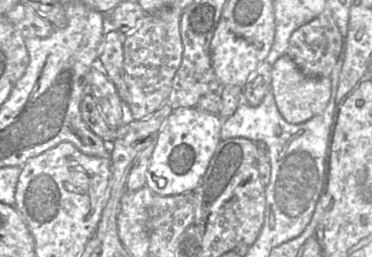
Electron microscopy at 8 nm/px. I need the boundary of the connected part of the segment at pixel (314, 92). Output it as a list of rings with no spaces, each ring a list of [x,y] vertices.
[[[281,56],[272,65],[271,91],[282,117],[290,124],[300,124],[321,113],[331,95],[330,77],[308,77],[304,75],[288,56]]]

